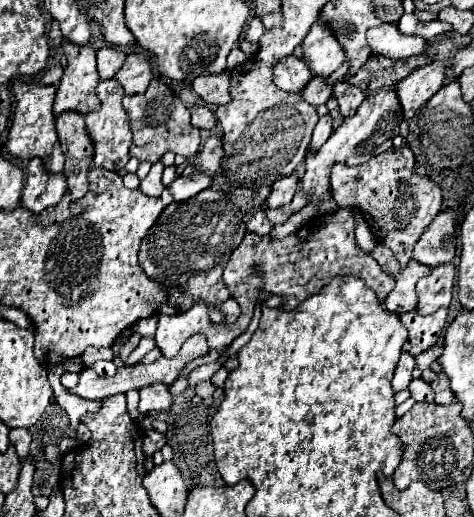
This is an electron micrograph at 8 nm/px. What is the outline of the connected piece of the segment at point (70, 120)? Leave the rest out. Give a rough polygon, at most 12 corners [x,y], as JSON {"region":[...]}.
{"region":[[64,112],[56,132],[72,200],[88,192],[92,140],[84,116]]}

